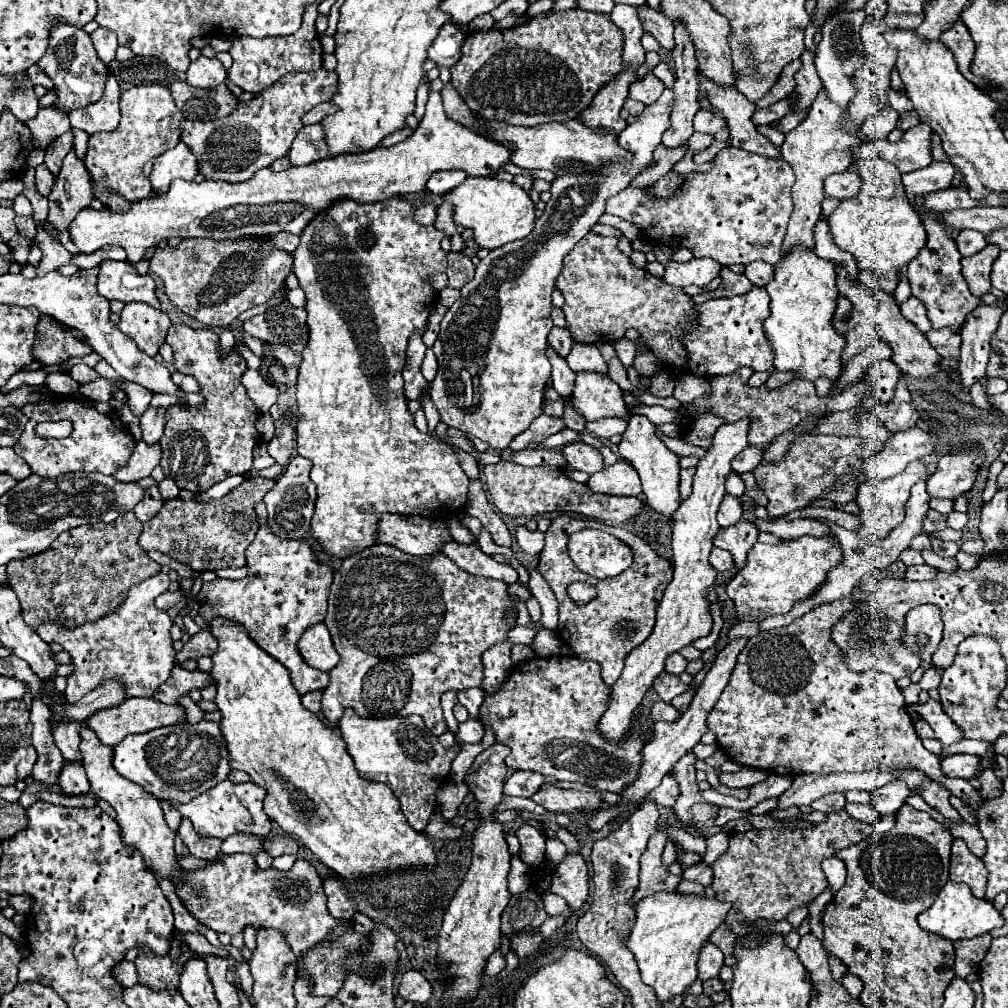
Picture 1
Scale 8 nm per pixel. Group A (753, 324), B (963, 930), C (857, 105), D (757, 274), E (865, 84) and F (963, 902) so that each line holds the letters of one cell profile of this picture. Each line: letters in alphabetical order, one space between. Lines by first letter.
A
B F
C E
D

